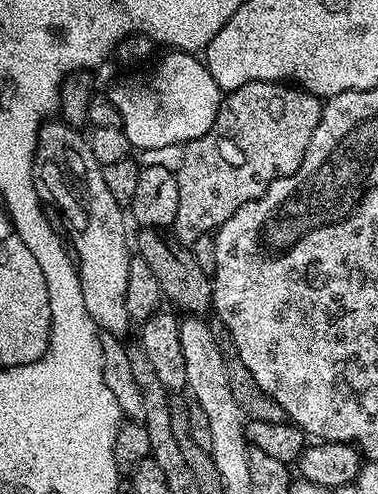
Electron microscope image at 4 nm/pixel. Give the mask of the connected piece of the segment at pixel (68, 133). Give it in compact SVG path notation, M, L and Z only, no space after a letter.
M55 120L44 121L39 127L33 160L35 193L40 199L48 198L67 221L67 230L71 233L69 246L77 259L81 296L85 296L85 312L93 316L102 333L123 336L133 326L125 304L133 250L127 247L124 207L113 200L105 184L103 167L91 151L90 141L84 135L82 138L76 127L62 120L51 121Z

